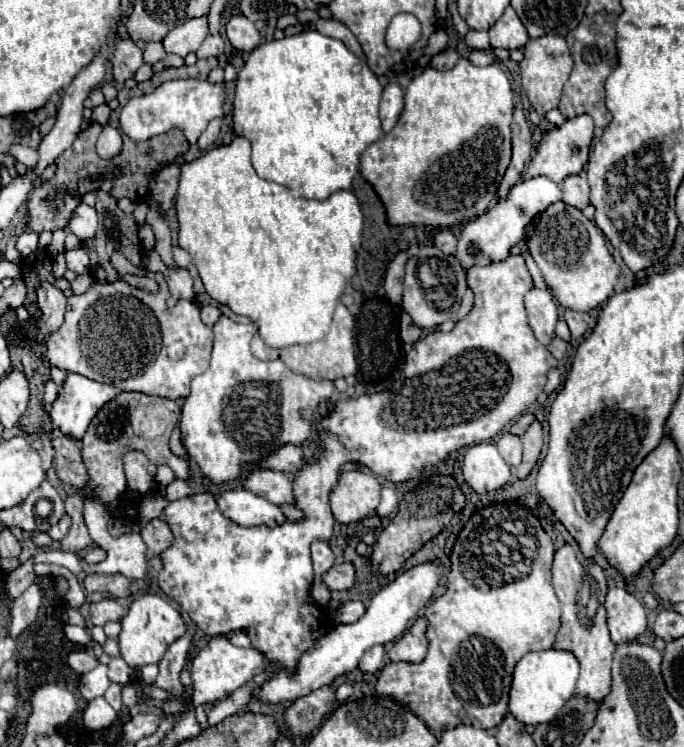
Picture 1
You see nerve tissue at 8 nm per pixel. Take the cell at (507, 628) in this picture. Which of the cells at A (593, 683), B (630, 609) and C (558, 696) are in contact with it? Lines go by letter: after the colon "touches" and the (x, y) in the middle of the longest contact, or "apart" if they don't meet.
A: touches (557, 598)
B: apart
C: touches (514, 669)

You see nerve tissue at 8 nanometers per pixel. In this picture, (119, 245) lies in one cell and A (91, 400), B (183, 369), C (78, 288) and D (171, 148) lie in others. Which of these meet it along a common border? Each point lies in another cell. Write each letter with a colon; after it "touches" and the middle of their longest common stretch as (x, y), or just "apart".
A: apart
B: touches (126, 258)
C: touches (91, 276)
D: touches (108, 194)

